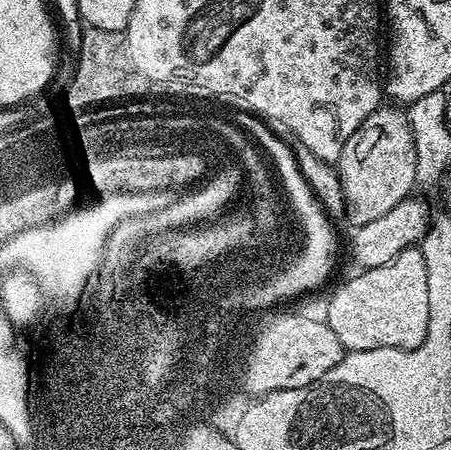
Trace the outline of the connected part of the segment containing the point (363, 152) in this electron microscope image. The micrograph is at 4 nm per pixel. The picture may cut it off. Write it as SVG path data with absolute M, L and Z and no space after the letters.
M398 105L377 107L364 121L362 128L344 145L336 164L338 183L342 186L342 195L346 198L346 215L354 227L368 225L368 221L376 221L376 217L384 217L388 209L396 209L400 201L411 198L413 187L416 187L416 141L412 141L412 129L406 119L406 111Z

